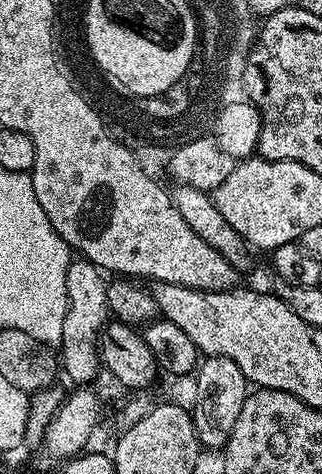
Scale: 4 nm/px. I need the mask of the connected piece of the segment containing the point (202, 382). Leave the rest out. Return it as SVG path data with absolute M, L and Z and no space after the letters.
M207 355L197 365L194 371L196 378L196 403L190 406L190 413L194 420L196 435L201 447L205 451L223 451L230 440L230 432L234 432L234 424L238 424L238 416L242 413L242 404L248 399L250 383L234 360L226 356Z

